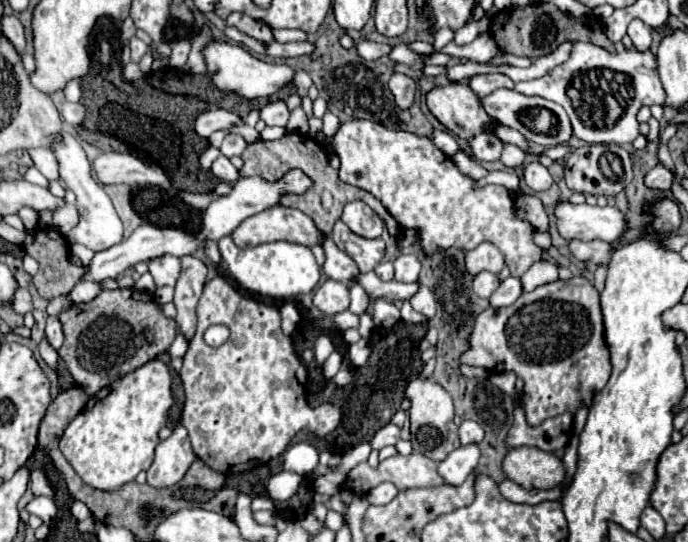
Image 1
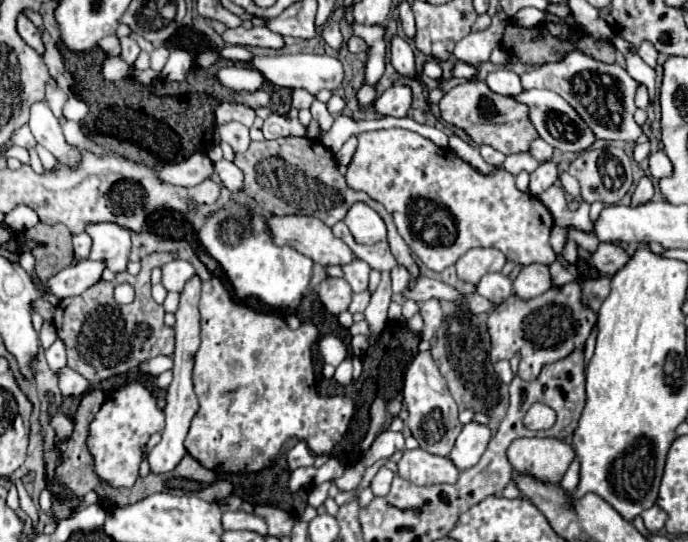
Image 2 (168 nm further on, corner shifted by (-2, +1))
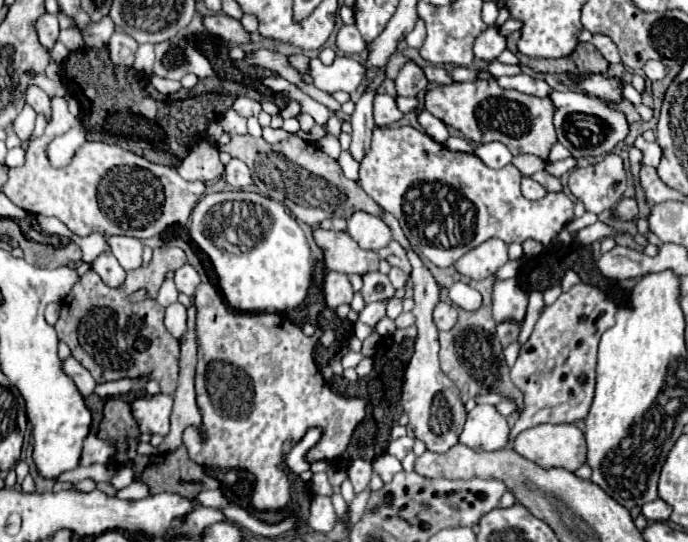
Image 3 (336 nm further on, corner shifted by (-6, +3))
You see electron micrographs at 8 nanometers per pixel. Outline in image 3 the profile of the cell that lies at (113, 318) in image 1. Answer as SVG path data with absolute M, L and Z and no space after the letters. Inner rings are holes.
M157 247L147 267L127 271L123 287L105 287L95 271L87 271L73 287L69 297L61 303L61 315L55 323L59 341L65 341L71 355L93 375L95 381L113 381L121 377L149 377L159 381L161 393L171 395L177 387L177 363L179 341L165 329L165 307L155 301L155 295L169 269L181 267L187 261L179 247ZM139 287L149 291L149 299L141 303L129 303L127 295Z

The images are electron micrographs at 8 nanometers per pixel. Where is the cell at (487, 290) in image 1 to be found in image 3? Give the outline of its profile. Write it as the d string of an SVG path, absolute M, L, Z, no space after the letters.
M495 277L491 303L493 303L493 319L497 323L523 321L527 311L527 291L519 285L517 279Z

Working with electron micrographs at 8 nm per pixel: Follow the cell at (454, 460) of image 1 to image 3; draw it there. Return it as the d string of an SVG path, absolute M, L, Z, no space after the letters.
M477 405L467 413L467 423L459 435L459 443L473 451L497 451L507 445L509 425L493 405Z

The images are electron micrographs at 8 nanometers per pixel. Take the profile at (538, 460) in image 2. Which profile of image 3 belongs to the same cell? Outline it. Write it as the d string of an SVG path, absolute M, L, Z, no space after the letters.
M537 425L533 429L527 429L523 433L517 435L517 439L513 441L513 449L523 455L525 459L535 461L537 465L545 467L545 469L553 469L553 467L561 467L567 471L575 471L585 463L585 437L581 433L581 429L577 429L575 425Z

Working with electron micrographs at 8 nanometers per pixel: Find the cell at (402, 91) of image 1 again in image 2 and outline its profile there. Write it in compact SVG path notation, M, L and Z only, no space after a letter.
M393 85L381 93L375 101L375 113L385 117L405 117L407 109L411 107L411 89L407 85Z

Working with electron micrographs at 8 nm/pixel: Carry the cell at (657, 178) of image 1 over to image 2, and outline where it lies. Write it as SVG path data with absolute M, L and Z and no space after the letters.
M643 177L643 179L637 183L637 187L635 187L633 195L631 195L631 207L635 207L635 205L643 205L643 203L651 201L653 191L655 191L655 189L653 189L651 179L649 179L649 177Z

